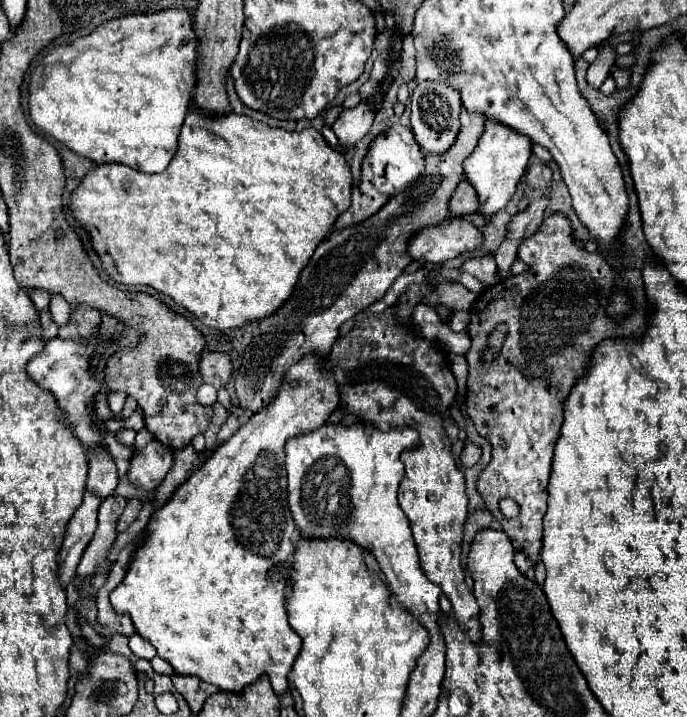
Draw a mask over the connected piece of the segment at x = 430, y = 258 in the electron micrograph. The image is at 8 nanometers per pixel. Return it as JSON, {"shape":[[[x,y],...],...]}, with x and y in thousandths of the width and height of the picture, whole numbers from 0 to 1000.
{"shape":[[[658,307],[652,312],[608,324],[608,329],[603,329],[594,340],[594,351],[603,363],[643,368],[675,351],[690,351],[702,343],[702,338],[702,324],[690,312],[678,307]]]}

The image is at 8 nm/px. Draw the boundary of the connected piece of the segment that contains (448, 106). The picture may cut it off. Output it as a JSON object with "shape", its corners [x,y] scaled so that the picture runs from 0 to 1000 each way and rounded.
{"shape":[[[611,114],[603,123],[600,142],[597,142],[597,167],[600,167],[600,184],[606,190],[606,198],[614,204],[617,212],[635,212],[643,215],[649,212],[670,181],[670,137],[667,126],[658,120],[649,120],[646,114]]]}

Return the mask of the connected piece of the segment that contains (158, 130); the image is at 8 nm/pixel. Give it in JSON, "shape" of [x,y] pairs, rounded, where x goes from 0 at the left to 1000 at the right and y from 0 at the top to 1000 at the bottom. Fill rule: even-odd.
{"shape":[[[242,11],[242,14],[233,14],[233,17],[224,17],[224,20],[192,20],[192,22],[178,22],[178,25],[166,25],[148,36],[143,36],[134,47],[122,50],[122,53],[111,53],[108,59],[96,61],[96,64],[84,64],[79,73],[76,73],[76,81],[73,81],[73,142],[67,142],[67,151],[58,151],[58,148],[49,148],[44,145],[44,165],[49,167],[49,173],[64,181],[67,187],[73,187],[76,192],[82,192],[84,198],[90,198],[93,204],[99,204],[102,209],[131,220],[134,226],[140,229],[180,229],[180,232],[189,232],[195,237],[204,237],[204,240],[213,240],[213,243],[227,243],[227,240],[236,240],[253,212],[256,212],[256,195],[262,190],[262,179],[265,179],[265,170],[271,165],[271,153],[279,148],[282,142],[282,120],[288,114],[285,109],[285,78],[288,78],[288,56],[285,56],[285,47],[282,47],[282,22],[277,20],[274,11]],[[90,67],[114,67],[114,78],[90,78]]]}

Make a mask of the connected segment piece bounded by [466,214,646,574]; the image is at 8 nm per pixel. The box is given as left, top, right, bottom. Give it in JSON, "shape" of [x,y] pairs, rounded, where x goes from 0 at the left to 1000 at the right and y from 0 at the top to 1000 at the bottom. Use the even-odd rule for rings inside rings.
{"shape":[[[821,298],[798,301],[789,318],[757,340],[754,360],[771,368],[771,377],[719,396],[684,430],[681,463],[687,469],[687,485],[678,494],[684,508],[678,566],[696,605],[716,619],[716,642],[702,656],[693,683],[745,753],[754,795],[769,801],[786,781],[789,725],[798,697],[795,678],[803,656],[806,619],[821,589],[824,555],[836,536],[856,522],[865,485],[885,471],[911,474],[937,469],[940,455],[920,463],[914,455],[940,449],[940,444],[920,435],[923,441],[908,455],[885,446],[879,430],[888,399],[897,391],[897,377],[891,377],[876,354],[856,354],[847,343],[836,340],[830,310]],[[725,446],[739,455],[734,480],[719,502],[702,505],[702,488],[707,488],[710,469],[719,463],[719,449]],[[766,508],[795,508],[803,513],[803,522],[795,530],[769,530],[757,519],[757,510]],[[731,695],[745,695],[757,706],[751,722],[739,725],[731,720],[725,711],[725,697]]]}

